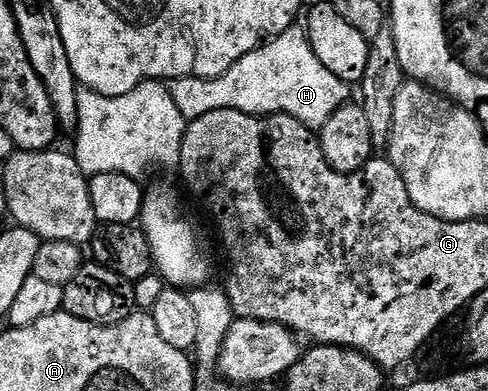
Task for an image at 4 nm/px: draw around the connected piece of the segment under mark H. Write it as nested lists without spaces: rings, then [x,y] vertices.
[[[301,26],[266,40],[221,76],[210,80],[184,76],[168,81],[167,87],[186,122],[203,118],[203,114],[211,114],[211,110],[239,110],[248,116],[290,116],[314,130],[320,130],[327,118],[346,104],[351,92],[350,85],[335,78],[335,74],[315,58]]]

